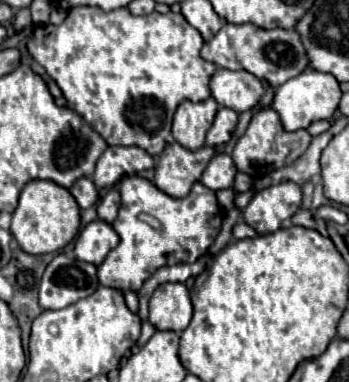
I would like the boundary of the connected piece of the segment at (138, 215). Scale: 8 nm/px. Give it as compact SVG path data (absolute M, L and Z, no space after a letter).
M135 174L121 179L119 193L121 209L111 225L121 241L97 267L101 285L111 285L123 291L139 291L143 281L147 281L159 267L195 263L213 245L221 229L223 209L217 203L215 191L201 183L193 185L187 197L175 199L157 189L151 181Z

